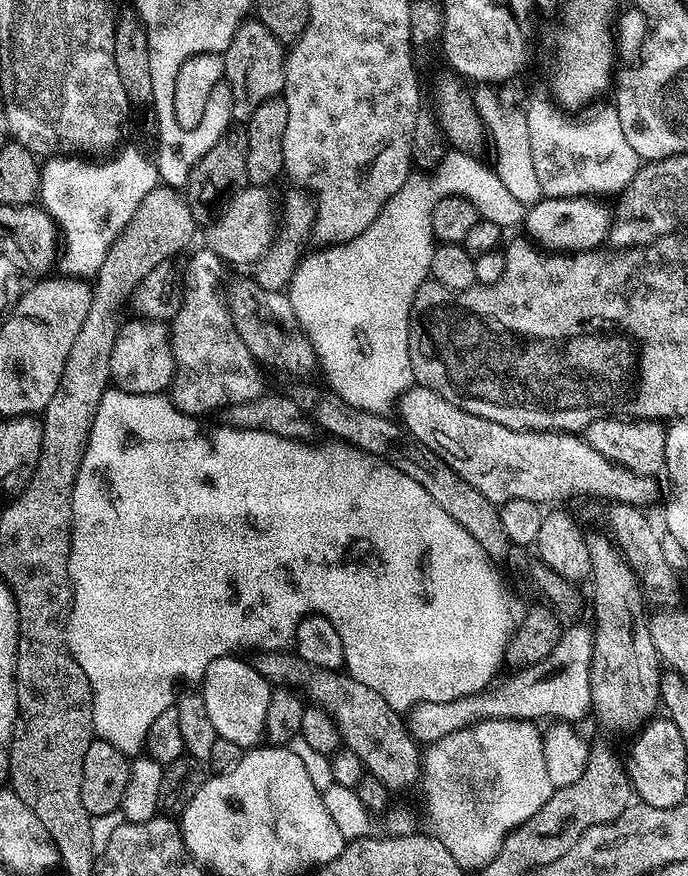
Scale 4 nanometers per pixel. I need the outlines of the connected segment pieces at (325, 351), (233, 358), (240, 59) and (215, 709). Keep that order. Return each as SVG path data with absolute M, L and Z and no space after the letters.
M455 150L445 151L444 157L440 159L440 163L435 165L434 170L416 170L409 175L406 183L398 190L398 194L394 194L389 200L384 203L384 209L376 216L376 220L369 228L364 231L362 236L355 239L345 239L345 244L336 244L333 248L324 248L321 252L316 252L313 256L305 255L301 259L293 274L290 284L286 288L287 296L290 302L293 303L294 314L297 315L297 322L300 324L300 329L308 336L313 344L314 354L316 355L316 363L319 371L324 371L324 376L328 379L327 387L340 396L341 401L348 404L352 408L360 409L364 412L372 412L384 414L387 413L387 408L399 401L402 390L407 389L413 383L412 367L410 366L410 350L408 349L408 315L414 310L412 304L416 300L416 291L424 284L424 279L427 281L430 276L430 262L432 261L432 249L434 247L434 237L432 234L432 211L434 206L438 206L438 202L442 202L442 198L450 198L451 196L461 196L469 200L476 207L477 213L483 214L487 220L494 222L501 230L508 230L515 226L523 225L524 213L526 205L514 198L506 190L505 183L499 178L493 167L483 164L483 159L471 156L465 152L457 152Z
M200 246L188 260L188 273L182 276L182 306L170 322L172 355L176 357L176 374L172 377L170 399L179 412L185 412L193 418L202 418L206 412L217 413L232 404L250 402L261 396L266 388L260 377L261 365L251 356L245 342L236 333L225 297L220 297L216 289L220 284L220 268L222 261L206 246Z
M259 18L245 19L232 35L228 47L223 49L223 75L233 88L237 113L248 114L262 102L279 97L284 91L285 45Z
M230 654L213 655L203 669L204 689L200 692L204 699L203 715L208 716L209 726L214 728L221 741L237 744L240 750L251 750L261 743L265 733L267 706L274 688L248 660L226 655Z

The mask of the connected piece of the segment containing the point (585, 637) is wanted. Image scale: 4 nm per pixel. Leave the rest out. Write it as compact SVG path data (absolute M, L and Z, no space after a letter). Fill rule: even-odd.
M580 622L573 623L563 629L563 636L556 648L547 656L544 661L540 661L526 668L517 669L504 680L493 683L490 687L481 692L473 692L470 695L460 696L458 699L446 700L442 704L444 719L444 730L448 733L456 733L460 729L470 728L482 721L493 719L507 720L530 720L537 721L538 718L553 718L560 722L577 722L576 720L588 716L591 711L591 696L589 672L591 668L591 658L593 656L593 629L586 628Z

